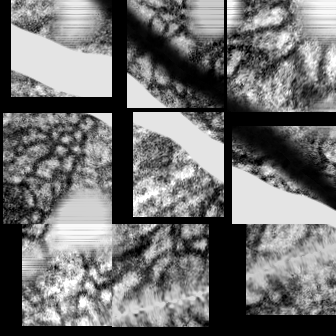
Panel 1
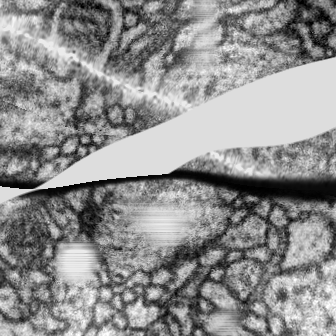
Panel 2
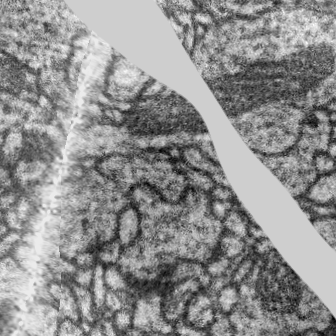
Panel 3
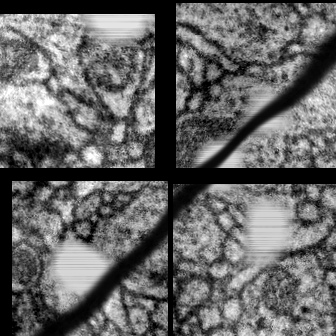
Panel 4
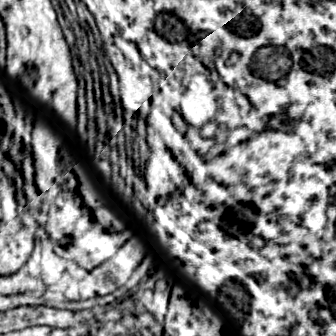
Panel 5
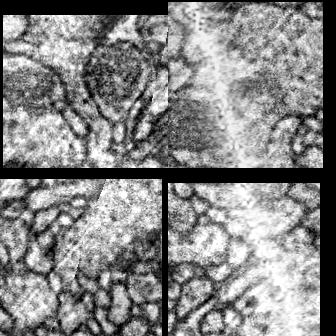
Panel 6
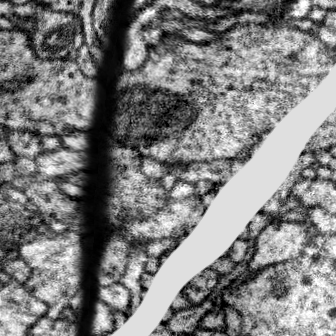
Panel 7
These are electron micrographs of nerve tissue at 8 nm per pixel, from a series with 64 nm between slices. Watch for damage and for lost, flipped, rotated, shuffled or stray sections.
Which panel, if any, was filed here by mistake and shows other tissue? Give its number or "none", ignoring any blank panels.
5

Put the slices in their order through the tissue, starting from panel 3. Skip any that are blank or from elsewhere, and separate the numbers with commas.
3, 4, 6, 7, 2, 1

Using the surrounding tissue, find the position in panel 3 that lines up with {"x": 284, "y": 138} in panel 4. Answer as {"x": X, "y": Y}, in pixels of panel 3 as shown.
{"x": 306, "y": 109}

